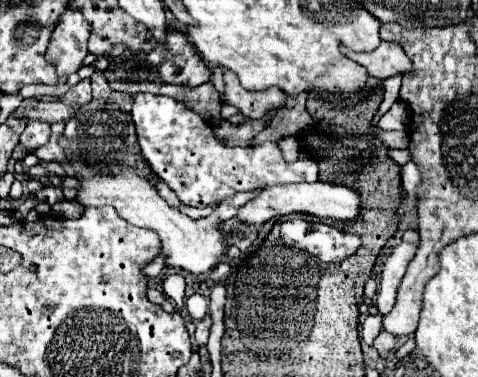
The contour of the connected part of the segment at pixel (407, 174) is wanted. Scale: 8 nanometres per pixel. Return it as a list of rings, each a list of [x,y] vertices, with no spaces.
[[[408,162],[402,166],[402,188],[404,192],[408,194],[408,198],[412,200],[418,200],[416,192],[418,192],[418,186],[420,186],[420,170],[416,168],[414,162]]]

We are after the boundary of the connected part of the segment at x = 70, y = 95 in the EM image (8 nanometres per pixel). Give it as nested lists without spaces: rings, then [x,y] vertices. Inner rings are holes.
[[[90,78],[80,80],[76,86],[72,86],[60,100],[66,104],[88,104],[92,98],[92,90],[90,90]]]

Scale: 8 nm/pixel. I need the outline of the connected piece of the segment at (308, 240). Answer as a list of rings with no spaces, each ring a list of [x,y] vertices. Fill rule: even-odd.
[[[298,216],[282,222],[282,240],[286,246],[306,250],[322,262],[340,262],[354,254],[360,246],[360,238],[354,234],[340,232],[320,220],[306,220]]]

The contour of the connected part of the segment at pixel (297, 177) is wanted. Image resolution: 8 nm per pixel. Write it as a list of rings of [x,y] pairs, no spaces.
[[[136,94],[132,118],[144,160],[186,206],[206,208],[234,196],[236,192],[250,192],[268,184],[318,180],[318,166],[312,158],[298,158],[296,162],[288,162],[284,160],[276,142],[264,142],[262,146],[246,148],[230,148],[220,144],[212,126],[200,114],[170,96]]]

